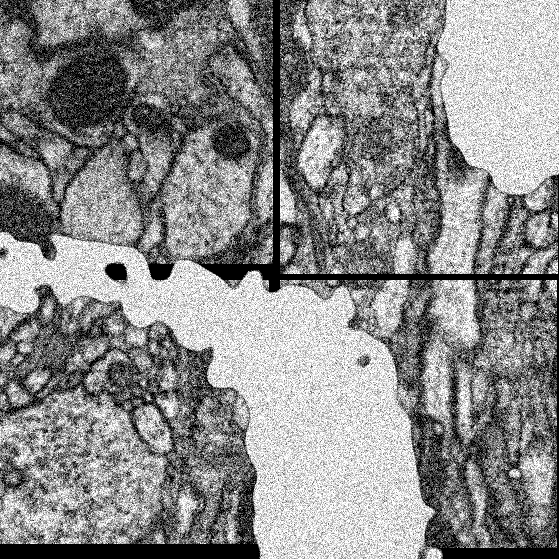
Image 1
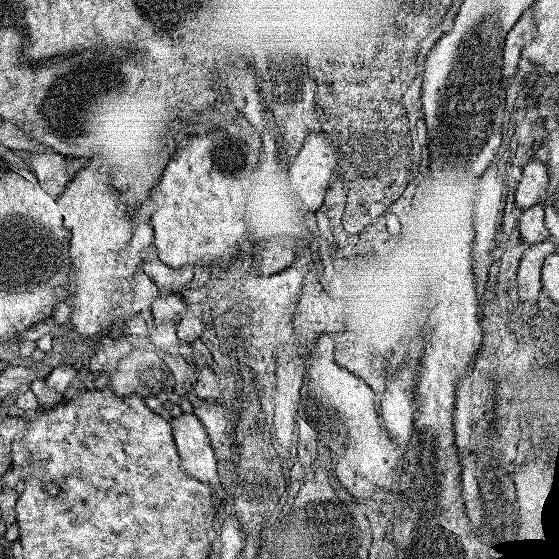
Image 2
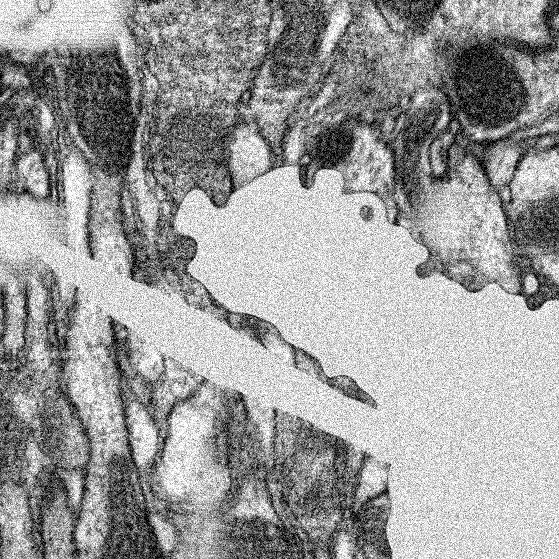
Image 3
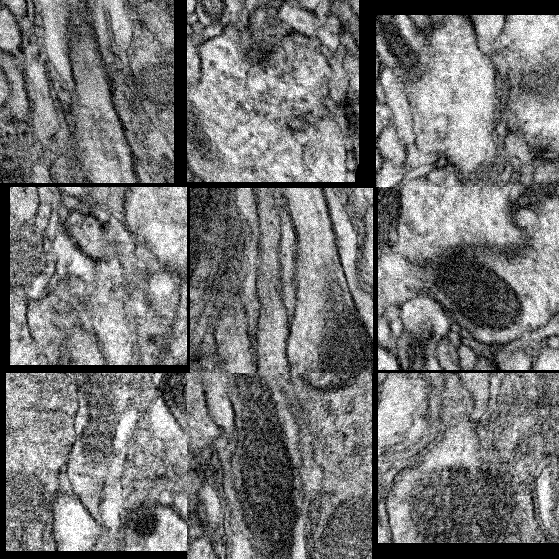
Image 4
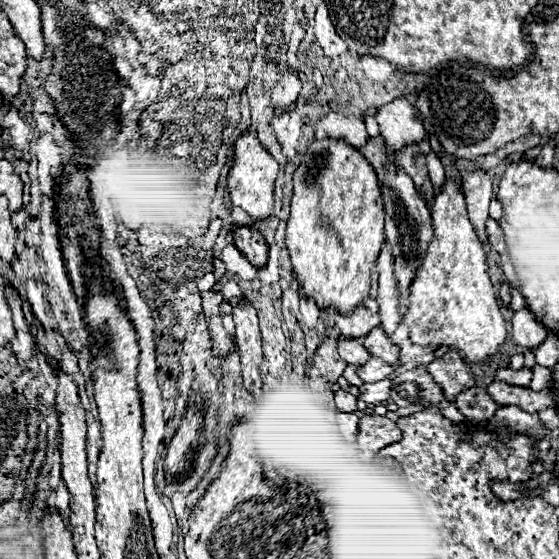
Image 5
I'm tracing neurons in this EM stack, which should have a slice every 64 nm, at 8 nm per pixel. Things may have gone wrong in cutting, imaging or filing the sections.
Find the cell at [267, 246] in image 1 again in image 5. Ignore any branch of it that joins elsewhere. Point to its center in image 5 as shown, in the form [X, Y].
[252, 245]

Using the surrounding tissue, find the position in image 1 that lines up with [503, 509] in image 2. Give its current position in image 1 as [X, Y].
[509, 497]

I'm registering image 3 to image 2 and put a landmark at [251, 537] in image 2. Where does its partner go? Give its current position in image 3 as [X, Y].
[324, 551]

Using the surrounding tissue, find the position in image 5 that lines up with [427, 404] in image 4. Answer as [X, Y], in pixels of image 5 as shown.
[217, 420]

